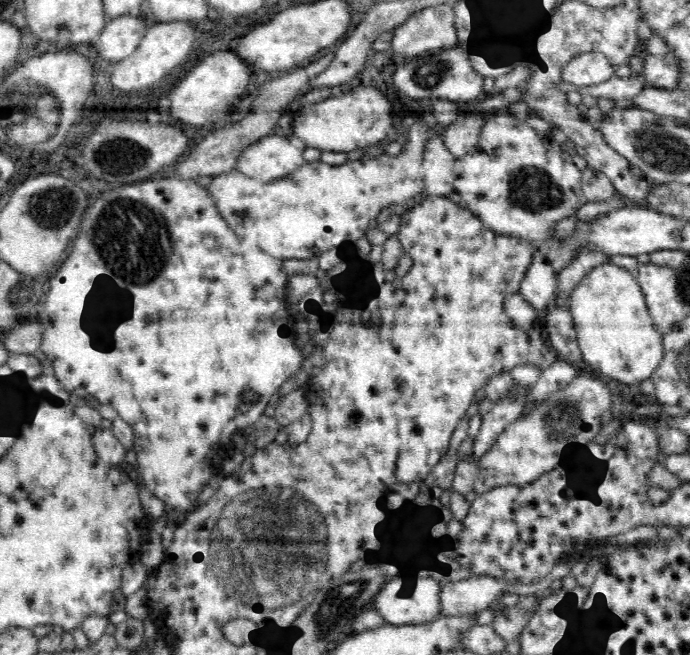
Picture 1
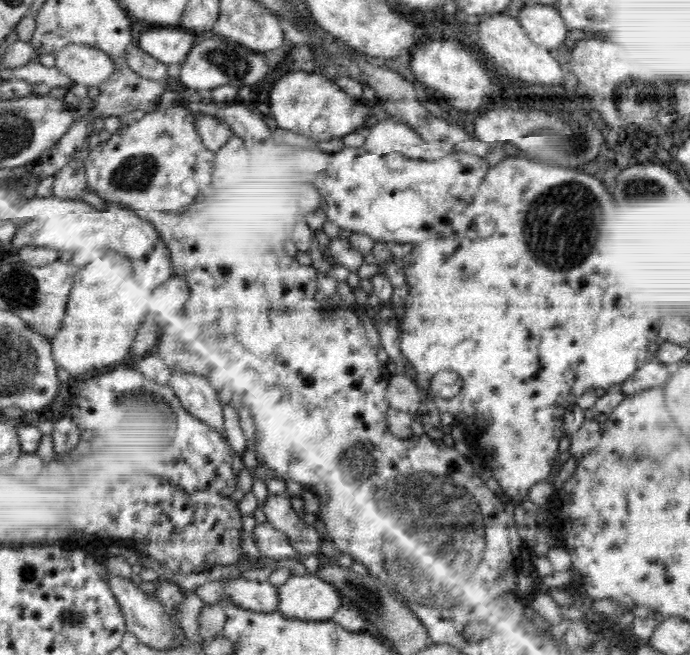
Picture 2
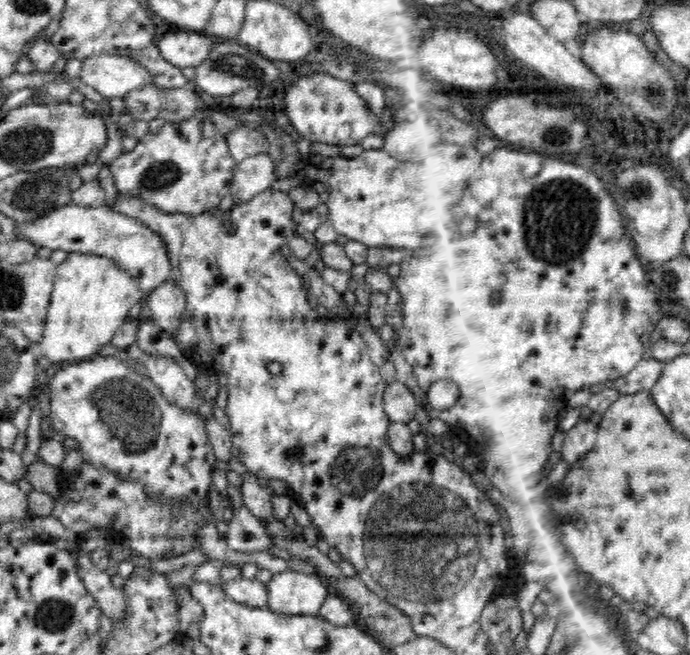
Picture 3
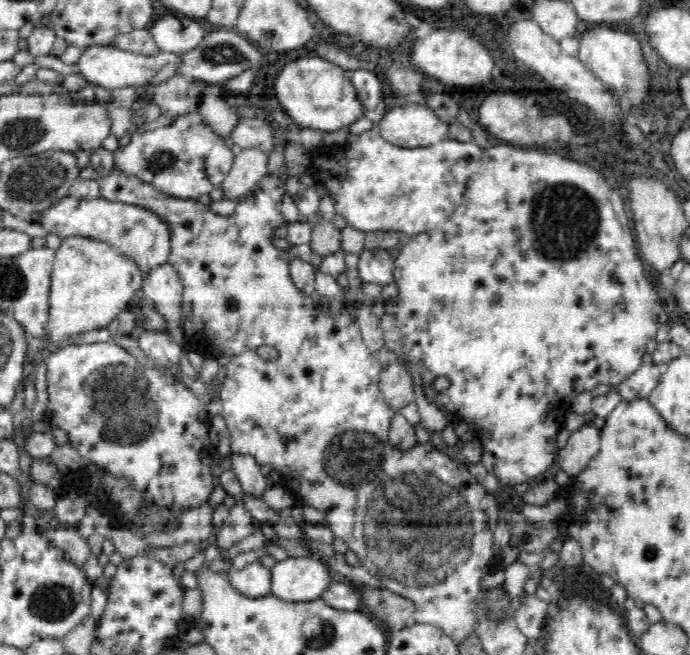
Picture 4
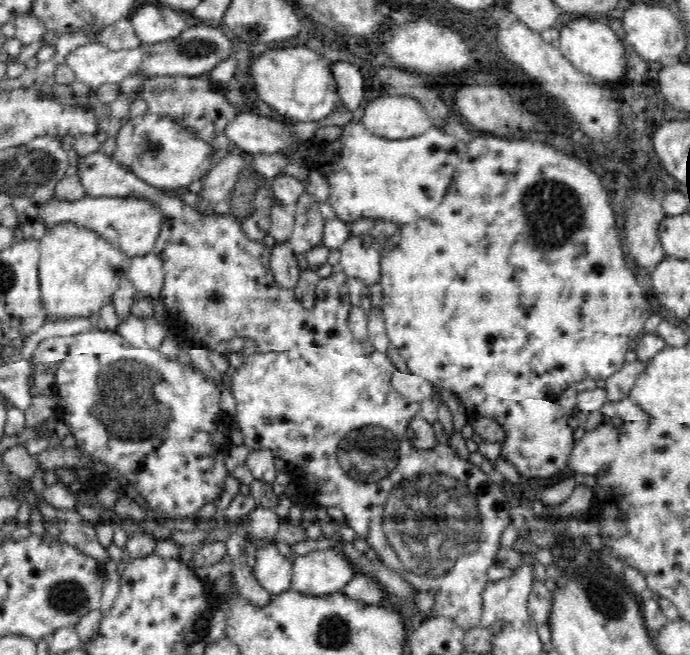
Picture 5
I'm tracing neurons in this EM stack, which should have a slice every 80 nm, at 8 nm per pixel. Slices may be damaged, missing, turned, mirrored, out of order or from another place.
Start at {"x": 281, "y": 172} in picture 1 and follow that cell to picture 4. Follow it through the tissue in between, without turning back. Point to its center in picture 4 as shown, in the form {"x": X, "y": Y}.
{"x": 407, "y": 126}

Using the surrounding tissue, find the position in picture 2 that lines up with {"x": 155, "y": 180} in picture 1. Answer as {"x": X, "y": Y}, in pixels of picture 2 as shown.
{"x": 539, "y": 172}

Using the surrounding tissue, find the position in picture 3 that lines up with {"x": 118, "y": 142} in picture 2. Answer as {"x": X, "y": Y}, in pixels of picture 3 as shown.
{"x": 141, "y": 154}

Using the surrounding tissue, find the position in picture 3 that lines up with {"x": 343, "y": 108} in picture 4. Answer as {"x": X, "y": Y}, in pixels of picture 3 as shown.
{"x": 345, "y": 115}

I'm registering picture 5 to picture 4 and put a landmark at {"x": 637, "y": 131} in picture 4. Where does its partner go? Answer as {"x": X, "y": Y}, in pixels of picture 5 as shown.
{"x": 622, "y": 130}

